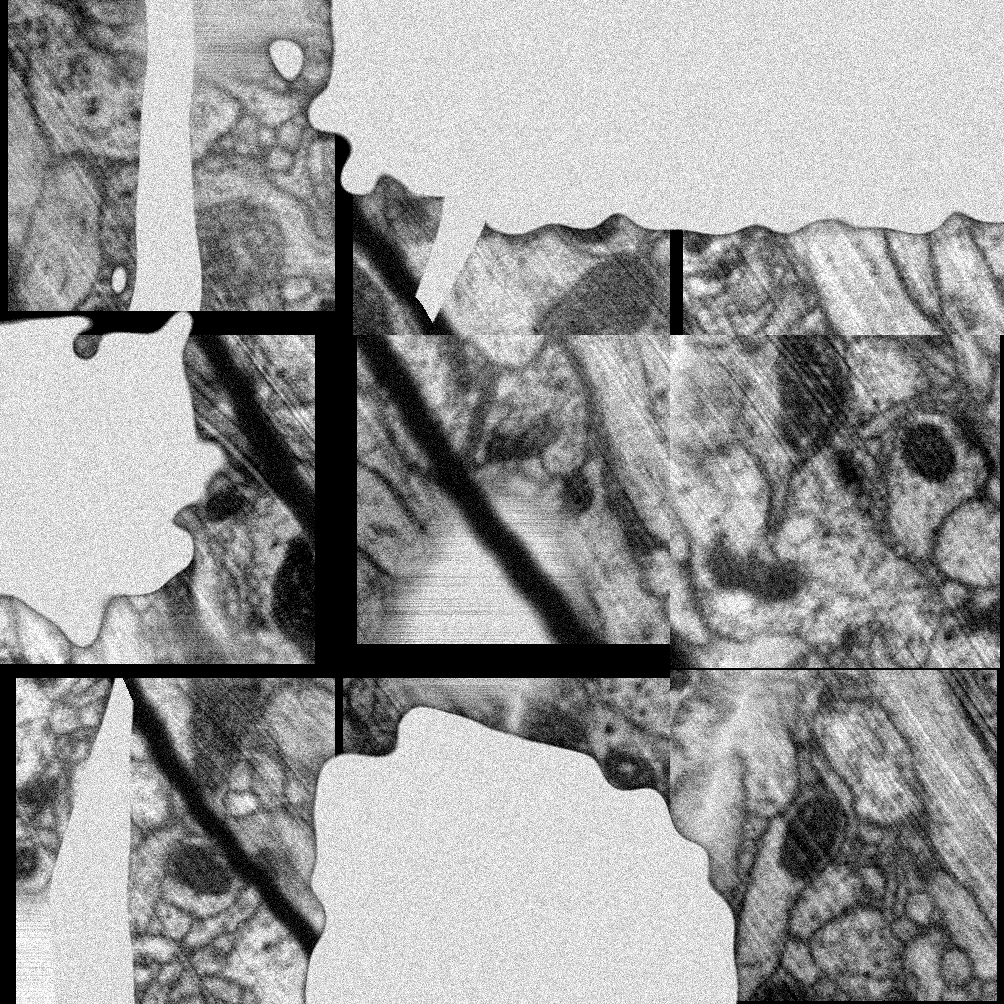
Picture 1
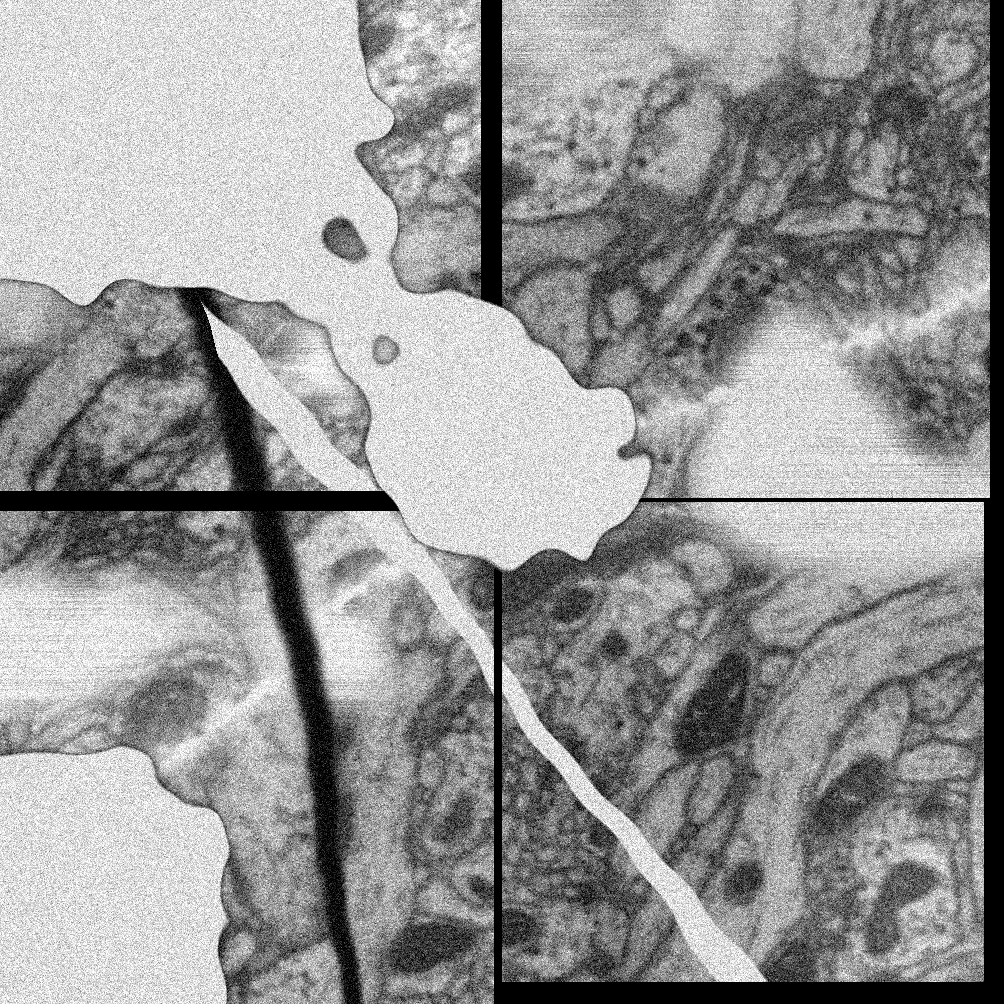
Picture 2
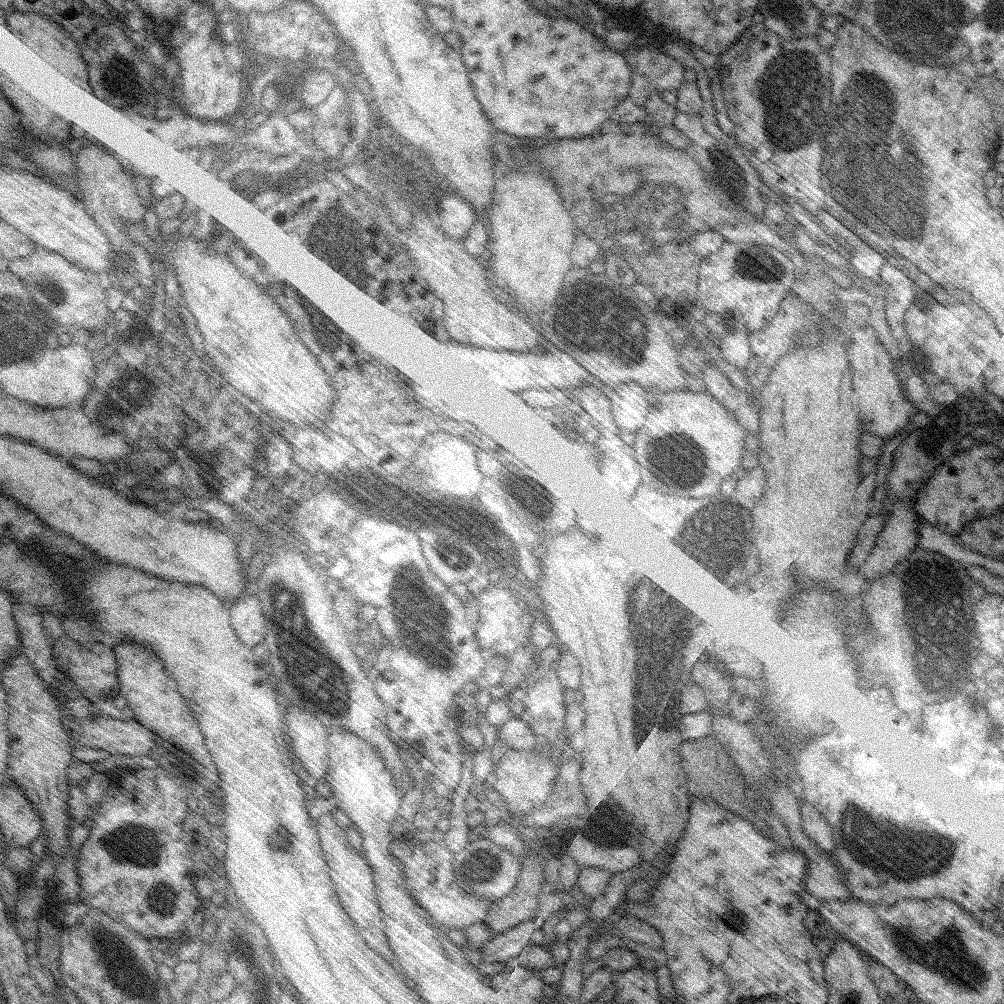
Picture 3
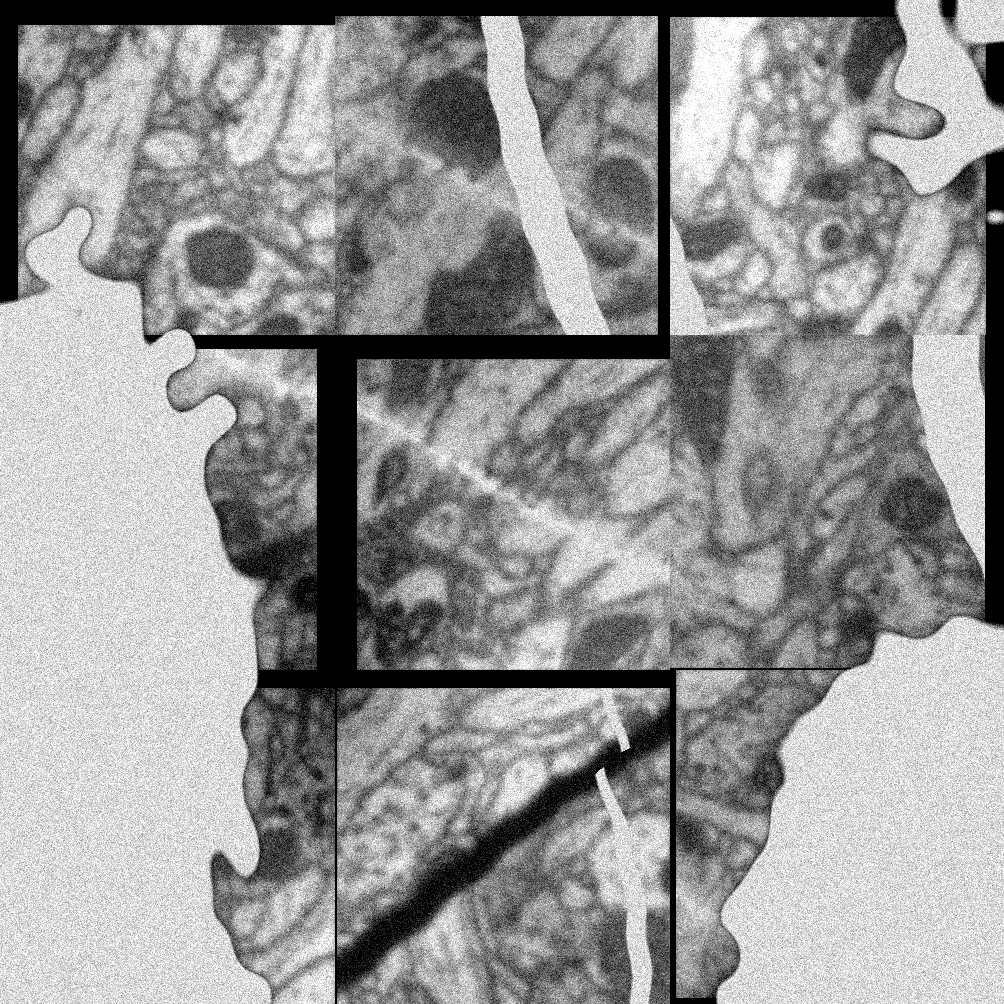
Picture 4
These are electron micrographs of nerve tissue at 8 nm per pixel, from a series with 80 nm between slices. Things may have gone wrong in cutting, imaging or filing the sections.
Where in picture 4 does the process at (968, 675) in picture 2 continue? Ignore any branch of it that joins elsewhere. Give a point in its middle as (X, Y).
(236, 75)

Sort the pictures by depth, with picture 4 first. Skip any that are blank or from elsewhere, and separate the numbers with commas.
4, 1, 3, 2

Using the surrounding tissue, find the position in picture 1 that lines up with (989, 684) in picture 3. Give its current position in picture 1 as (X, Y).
(859, 434)

